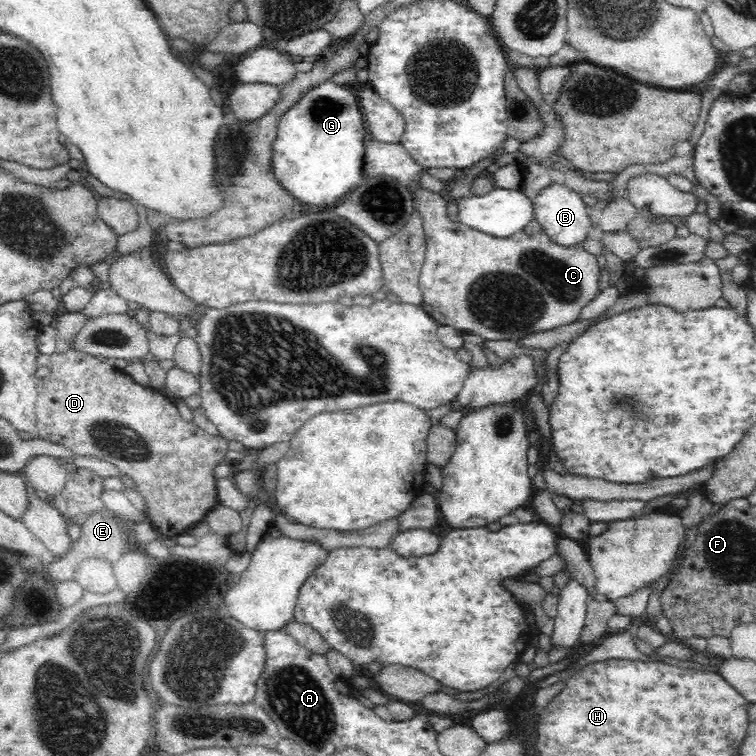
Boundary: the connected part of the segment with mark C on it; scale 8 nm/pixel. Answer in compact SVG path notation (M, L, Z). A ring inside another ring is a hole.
M416 186L412 189L412 196L428 245L418 274L418 286L422 293L420 306L438 325L450 325L488 341L521 341L528 335L579 320L582 309L600 293L597 257L583 243L562 245L554 241L545 230L530 236L523 228L516 230L511 236L498 238L481 230L474 230L462 222L454 222L448 216L444 198L438 193Z

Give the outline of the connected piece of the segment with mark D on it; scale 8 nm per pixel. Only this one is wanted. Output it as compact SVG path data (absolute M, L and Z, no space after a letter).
M71 348L50 355L40 351L35 362L50 368L48 376L35 377L39 436L44 440L65 444L76 455L90 455L111 462L120 473L132 478L135 489L144 498L145 518L156 529L159 537L174 541L179 534L185 534L204 521L205 515L212 509L221 506L214 468L224 460L229 450L224 436L216 437L206 432L193 420L187 422L178 413L176 403L166 394L152 386L142 386L123 370L101 362L84 351Z

